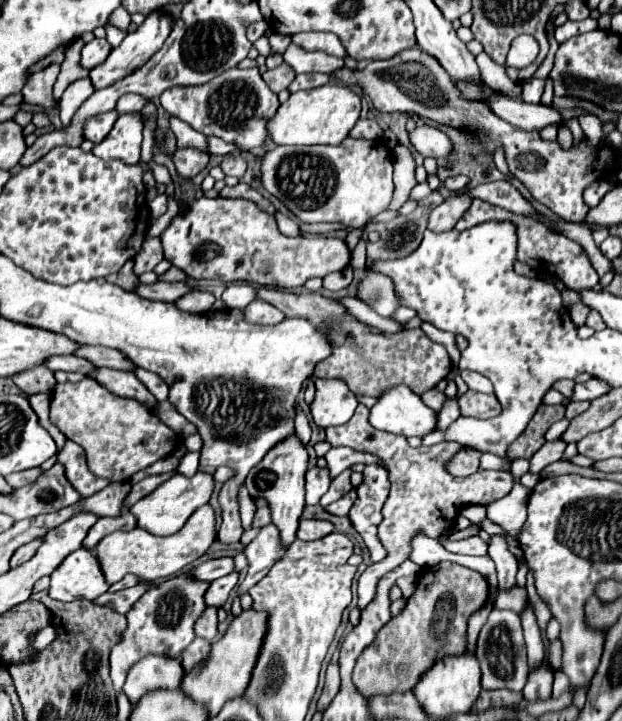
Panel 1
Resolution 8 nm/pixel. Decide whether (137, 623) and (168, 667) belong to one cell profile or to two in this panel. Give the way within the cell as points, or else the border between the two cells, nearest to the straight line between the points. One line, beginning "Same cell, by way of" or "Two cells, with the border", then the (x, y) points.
Two cells, with the border (122, 691), (127, 673), (131, 670), (131, 667), (135, 666), (136, 662), (139, 662), (142, 658), (147, 657), (148, 654), (181, 657)

